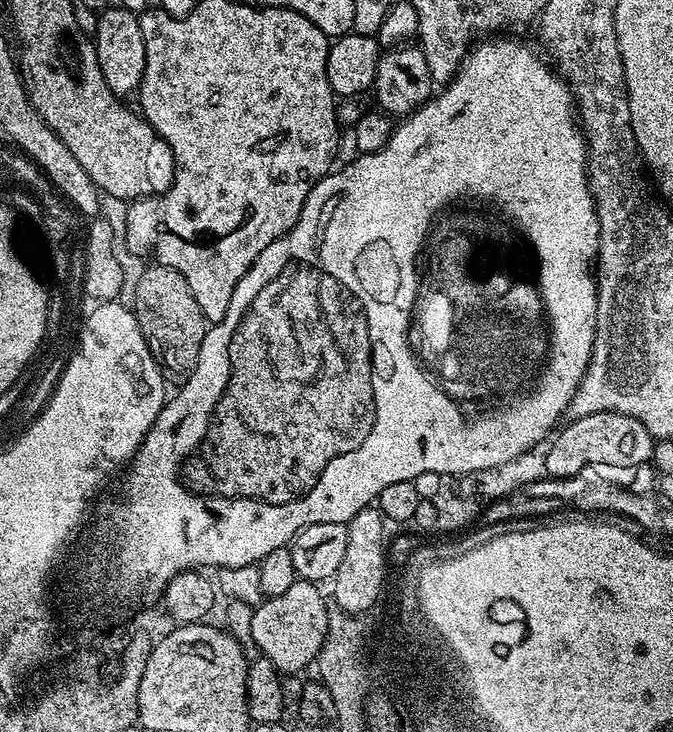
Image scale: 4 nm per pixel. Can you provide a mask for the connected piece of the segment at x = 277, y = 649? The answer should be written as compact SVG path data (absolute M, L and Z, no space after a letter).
M296 579L290 590L277 596L267 597L264 604L256 604L250 622L251 637L257 651L282 674L298 674L318 657L327 632L329 601L315 583Z

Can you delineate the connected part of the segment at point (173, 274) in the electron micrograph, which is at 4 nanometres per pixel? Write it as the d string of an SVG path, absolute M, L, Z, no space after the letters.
M148 266L136 280L130 307L136 313L136 321L146 338L148 349L161 369L169 377L187 377L198 362L198 350L202 350L202 342L210 325L202 314L202 306L198 306L194 294L190 294L186 278L182 278L182 274L170 266Z

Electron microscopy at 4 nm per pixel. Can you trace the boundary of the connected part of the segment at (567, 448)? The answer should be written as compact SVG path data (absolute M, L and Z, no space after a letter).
M599 412L578 416L569 421L568 425L565 423L551 437L552 445L544 456L544 468L548 471L545 473L551 479L568 479L579 471L591 469L591 464L605 464L608 470L616 467L639 469L642 464L647 465L651 461L654 438L646 430L646 426L642 426L638 418L630 418L630 414Z

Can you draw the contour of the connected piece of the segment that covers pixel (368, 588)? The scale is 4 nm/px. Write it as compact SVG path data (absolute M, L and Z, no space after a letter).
M369 506L358 510L354 518L347 523L349 537L347 539L346 554L343 555L342 564L337 569L336 575L331 578L331 599L335 607L344 612L353 614L368 614L381 603L380 591L384 588L384 567L388 560L384 557L384 541L386 535L383 532L384 516L379 507Z

